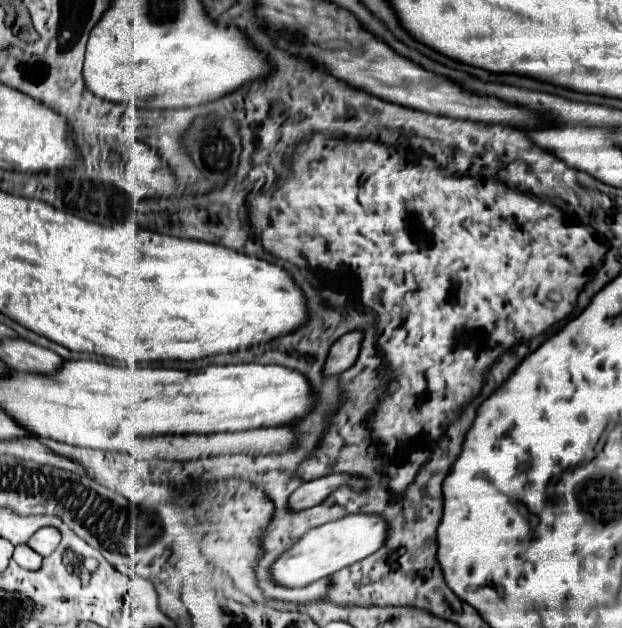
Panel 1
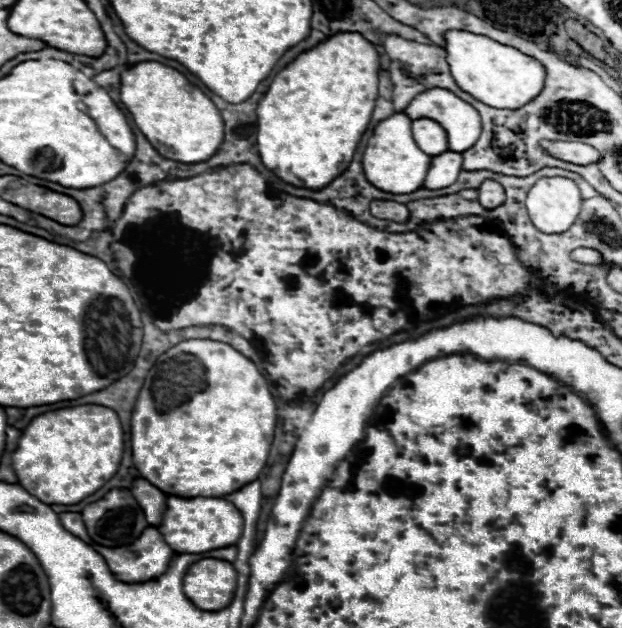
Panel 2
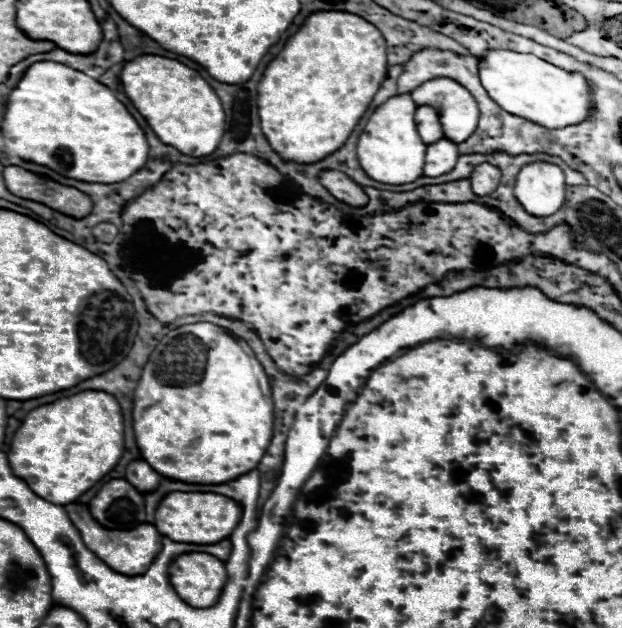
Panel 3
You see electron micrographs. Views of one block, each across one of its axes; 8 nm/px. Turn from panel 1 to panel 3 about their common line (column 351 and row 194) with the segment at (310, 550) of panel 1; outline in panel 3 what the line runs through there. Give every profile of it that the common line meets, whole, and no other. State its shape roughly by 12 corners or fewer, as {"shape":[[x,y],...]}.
{"shape":[[524,166],[514,186],[528,214],[546,218],[564,204],[562,168]]}

